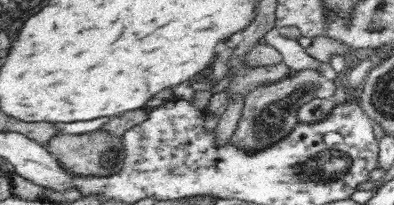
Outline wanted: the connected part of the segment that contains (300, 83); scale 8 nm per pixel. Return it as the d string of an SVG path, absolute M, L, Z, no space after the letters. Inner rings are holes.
M304 69L291 73L281 82L262 85L245 98L244 110L239 120L238 127L232 135L229 144L247 152L258 154L274 144L288 138L302 123L298 117L300 106L316 98L316 90L327 80L322 71L318 69Z

